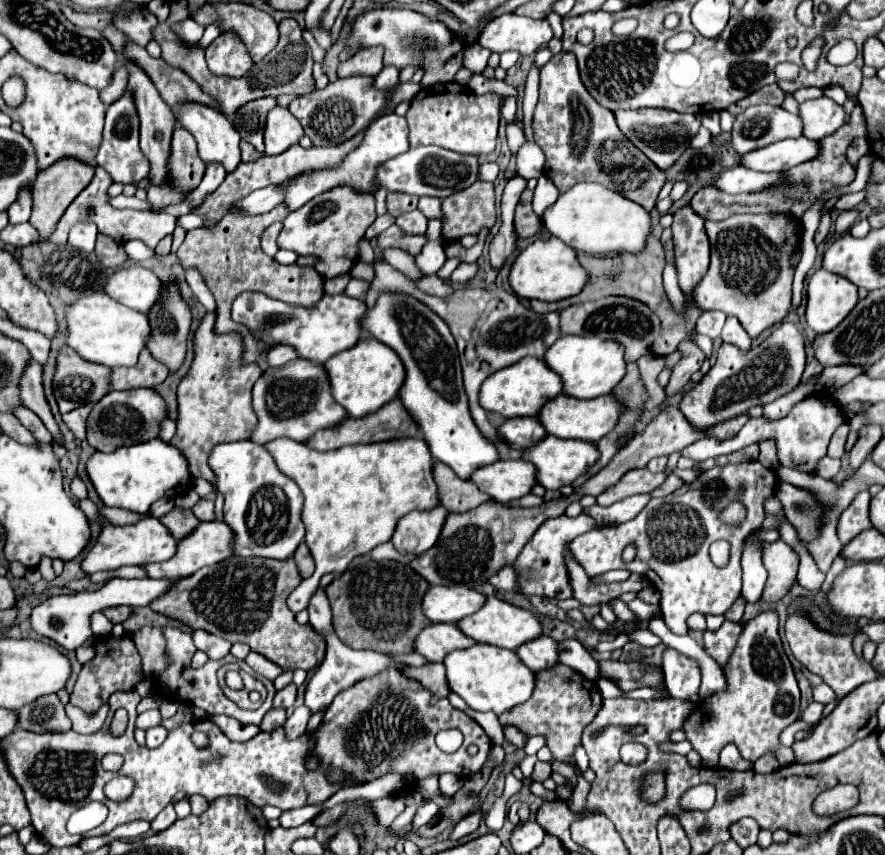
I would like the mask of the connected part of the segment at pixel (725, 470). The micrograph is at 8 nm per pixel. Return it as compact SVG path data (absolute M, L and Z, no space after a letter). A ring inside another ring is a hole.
M746 462L746 464L728 464L728 466L716 466L712 470L706 470L694 484L686 484L682 490L664 496L664 498L652 498L648 502L648 506L630 522L618 524L618 526L602 526L602 528L594 528L594 532L586 532L582 536L578 536L572 544L570 550L576 556L576 560L582 564L582 568L586 570L588 576L598 576L604 574L608 570L614 568L626 568L630 572L636 572L640 576L646 576L648 582L660 592L660 610L662 610L662 618L666 622L666 626L670 628L670 632L686 636L688 634L688 616L694 612L700 614L724 614L734 600L740 596L742 590L742 568L740 568L740 554L742 554L742 546L746 536L750 536L752 532L756 532L762 526L764 520L764 508L762 502L776 492L776 474L768 468L764 468L760 462ZM740 486L748 486L748 518L744 524L740 526L724 526L718 520L718 512L728 504L728 500L732 500L738 492ZM716 540L728 540L732 544L732 554L730 554L730 564L726 568L718 568L710 562L708 556L708 548L712 542ZM626 544L636 544L638 546L638 556L626 564L622 562L620 554L624 550Z

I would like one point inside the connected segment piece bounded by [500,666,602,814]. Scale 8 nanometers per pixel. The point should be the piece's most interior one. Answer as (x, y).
(564, 703)

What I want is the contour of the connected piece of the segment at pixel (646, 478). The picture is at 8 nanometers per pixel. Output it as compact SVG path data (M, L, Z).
M632 470L626 476L622 476L622 480L616 486L604 490L598 496L598 502L600 502L600 506L610 506L610 504L614 504L614 502L618 502L618 500L622 500L626 496L652 492L664 480L666 480L664 474L652 474L650 470Z

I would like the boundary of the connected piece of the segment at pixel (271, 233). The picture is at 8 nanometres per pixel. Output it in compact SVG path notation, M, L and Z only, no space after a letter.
M274 222L270 228L266 228L264 236L262 236L262 250L268 254L268 256L274 256L280 248L278 248L278 234L282 232L282 222Z

